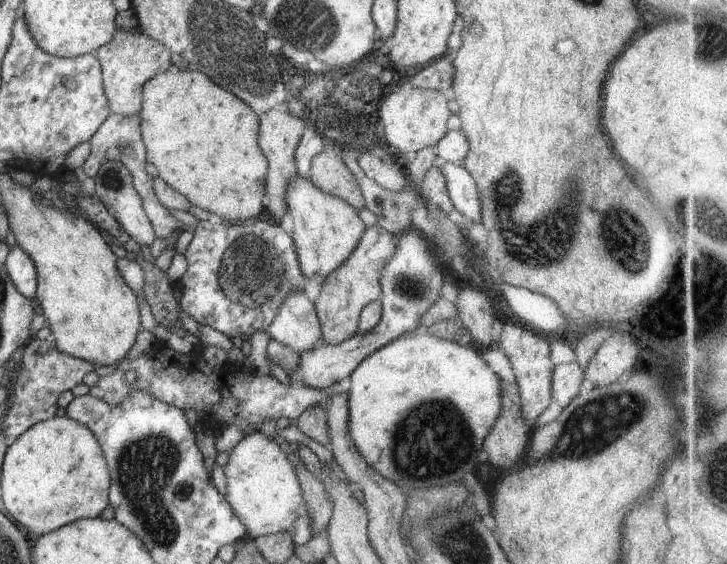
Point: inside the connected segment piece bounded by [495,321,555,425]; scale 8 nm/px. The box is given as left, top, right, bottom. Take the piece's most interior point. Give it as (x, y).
(529, 352)

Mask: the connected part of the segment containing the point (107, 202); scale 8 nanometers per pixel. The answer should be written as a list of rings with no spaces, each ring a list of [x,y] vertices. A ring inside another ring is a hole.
[[[110,161],[109,163],[102,164],[98,169],[98,176],[93,179],[95,180],[94,195],[104,204],[104,208],[112,214],[112,218],[120,223],[124,232],[126,232],[136,244],[139,244],[141,247],[150,247],[157,236],[152,228],[150,219],[143,209],[143,201],[132,184],[132,176],[130,176],[128,168],[126,168],[124,164]]]

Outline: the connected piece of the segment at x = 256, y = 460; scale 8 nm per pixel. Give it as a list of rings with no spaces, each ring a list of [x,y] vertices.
[[[252,432],[229,452],[228,463],[224,465],[227,480],[226,498],[244,523],[247,536],[256,537],[286,532],[294,544],[311,543],[311,516],[304,500],[301,484],[298,482],[293,463],[285,450],[266,436],[264,432]]]

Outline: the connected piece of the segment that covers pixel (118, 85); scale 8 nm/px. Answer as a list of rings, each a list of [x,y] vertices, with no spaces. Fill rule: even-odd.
[[[116,30],[113,39],[92,52],[100,61],[103,76],[103,92],[108,98],[111,114],[122,116],[134,116],[141,111],[144,96],[144,84],[158,76],[160,72],[166,72],[175,65],[171,60],[171,52],[162,42],[141,32],[128,32]]]

